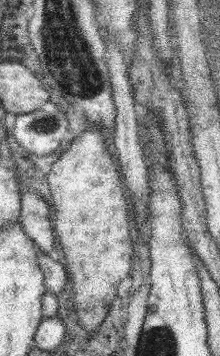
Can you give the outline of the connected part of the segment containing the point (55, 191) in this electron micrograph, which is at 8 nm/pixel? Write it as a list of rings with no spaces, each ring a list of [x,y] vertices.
[[[93,127],[82,131],[69,137],[69,141],[69,147],[51,165],[51,171],[46,175],[53,209],[53,233],[65,258],[64,268],[69,280],[67,284],[71,287],[75,324],[85,332],[95,332],[107,315],[109,304],[117,297],[117,286],[130,274],[133,255],[129,239],[131,211],[117,166],[107,153],[100,129]]]

